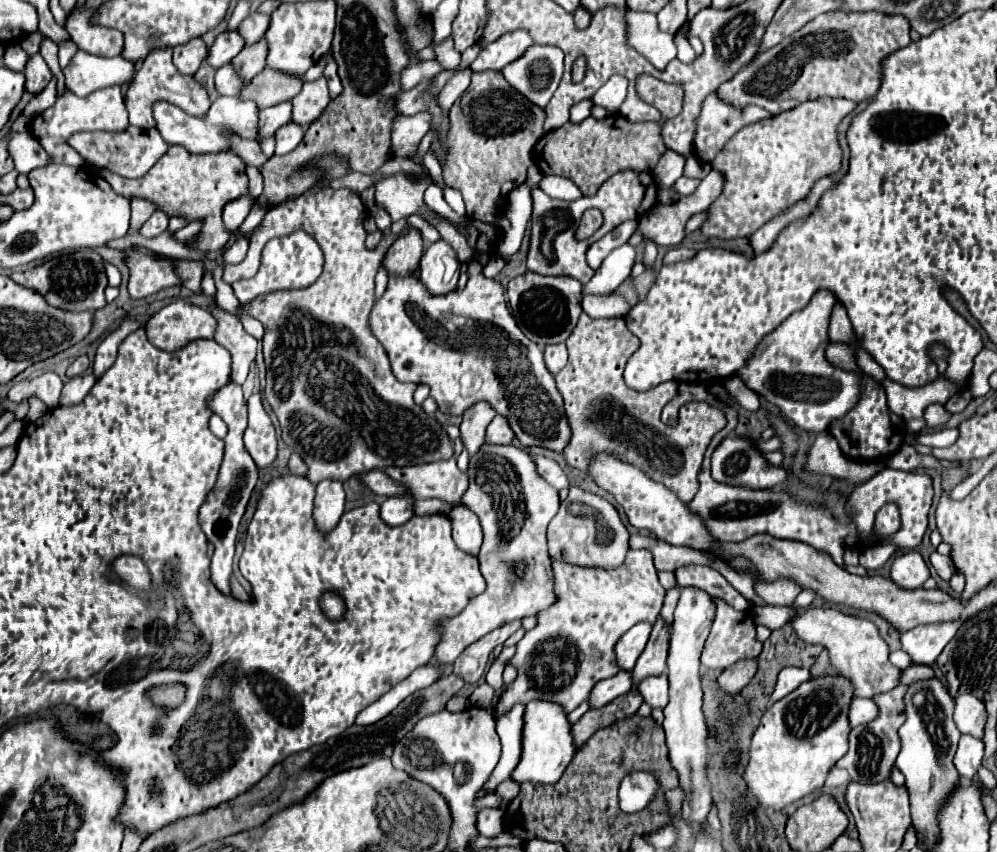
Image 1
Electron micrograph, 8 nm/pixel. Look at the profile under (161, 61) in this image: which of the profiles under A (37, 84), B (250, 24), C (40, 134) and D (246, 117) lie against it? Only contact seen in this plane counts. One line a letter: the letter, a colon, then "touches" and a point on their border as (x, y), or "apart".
A: apart
B: apart
C: touches (126, 107)
D: touches (178, 107)

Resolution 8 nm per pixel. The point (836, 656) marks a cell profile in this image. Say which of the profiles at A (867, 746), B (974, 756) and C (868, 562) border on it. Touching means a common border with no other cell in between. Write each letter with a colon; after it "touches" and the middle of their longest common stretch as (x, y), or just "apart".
A: touches (885, 691)
B: apart
C: apart

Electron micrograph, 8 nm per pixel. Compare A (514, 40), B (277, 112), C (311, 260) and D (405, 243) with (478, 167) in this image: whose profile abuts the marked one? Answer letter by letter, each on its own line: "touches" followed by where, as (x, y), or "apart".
A: touches (487, 69)
B: apart
C: apart
D: apart

